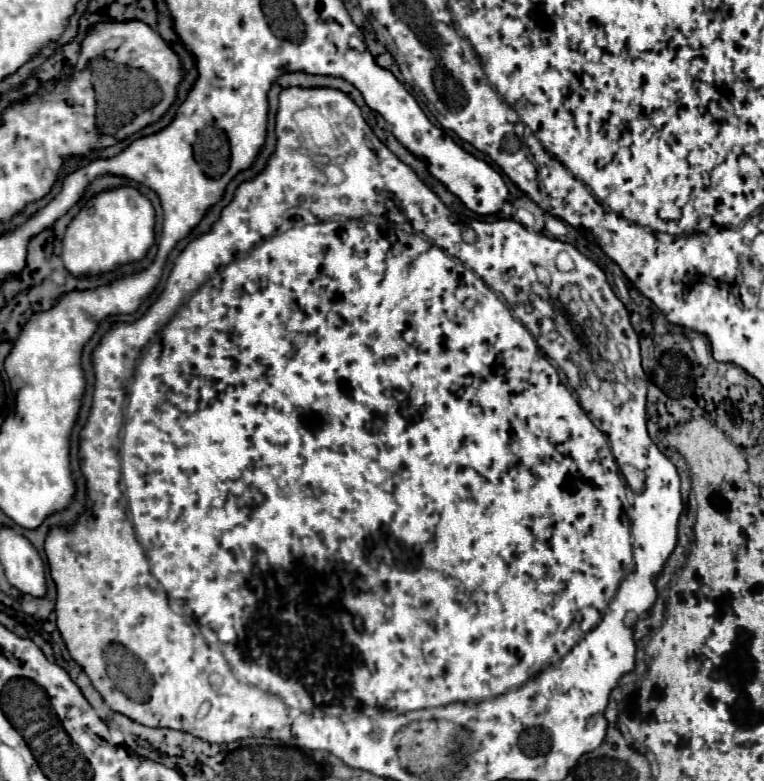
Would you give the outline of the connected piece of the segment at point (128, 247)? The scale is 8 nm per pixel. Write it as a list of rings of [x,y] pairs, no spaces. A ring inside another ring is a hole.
[[[122,187],[96,195],[72,219],[64,235],[62,261],[66,271],[76,279],[100,277],[104,273],[116,271],[118,265],[144,259],[152,245],[154,245],[154,207],[140,191],[132,187]]]

